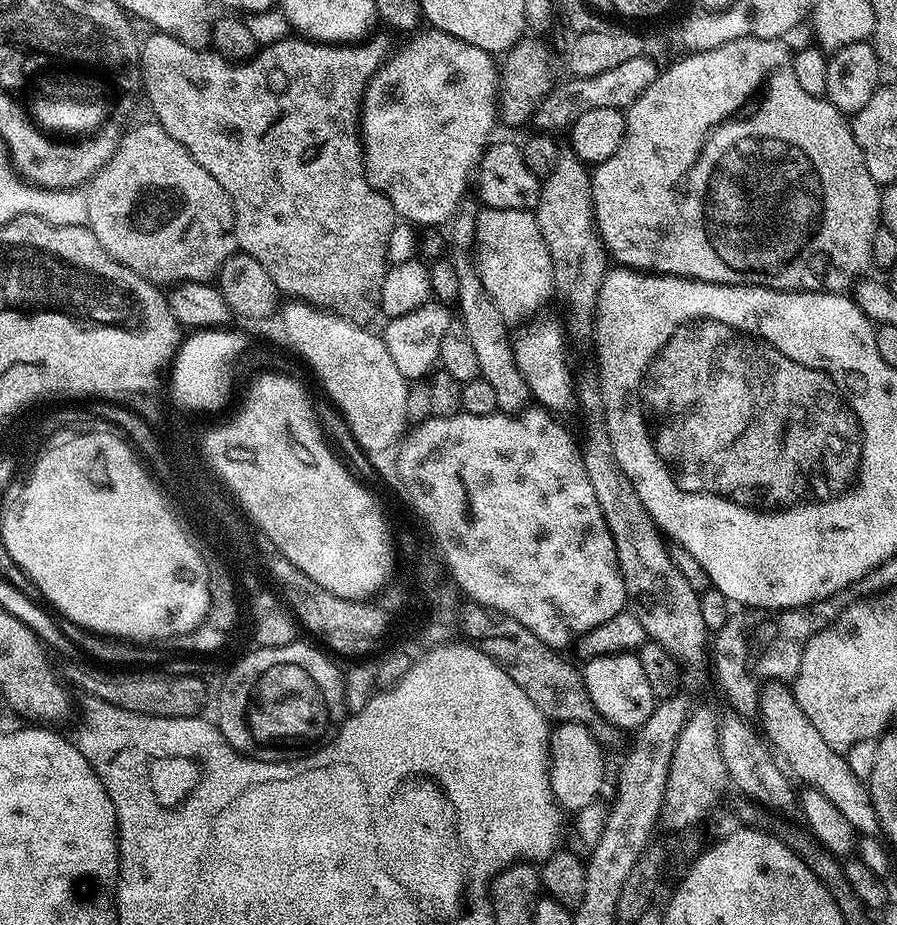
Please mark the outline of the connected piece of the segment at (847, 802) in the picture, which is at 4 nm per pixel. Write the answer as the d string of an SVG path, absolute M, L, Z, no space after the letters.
M786 686L769 688L772 689L768 693L765 691L759 699L758 713L760 712L760 720L764 723L763 735L782 760L784 755L783 763L787 771L797 781L800 779L801 785L816 788L822 794L826 794L826 798L834 802L842 818L846 818L846 822L850 822L850 826L856 829L857 833L866 836L877 835L880 832L880 823L868 793L867 783L861 777L859 780L855 770L844 761L847 760L845 753L830 750L830 745L822 739L822 734L818 734L814 722L810 722L810 718L802 714L802 706L798 706L795 691Z

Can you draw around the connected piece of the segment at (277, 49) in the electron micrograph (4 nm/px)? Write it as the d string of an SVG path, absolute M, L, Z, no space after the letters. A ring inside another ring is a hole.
M153 31L152 36L143 37L140 45L140 69L144 75L142 85L146 104L152 107L155 123L160 124L174 138L182 142L186 150L226 190L236 215L234 231L239 251L254 258L260 265L266 266L266 274L274 278L276 289L288 298L315 304L317 308L327 308L337 312L347 320L367 325L368 320L378 316L382 298L382 282L389 270L388 247L390 234L398 222L394 206L388 196L383 196L368 180L364 171L364 141L362 139L362 109L365 104L365 92L381 65L388 60L388 40L384 36L369 35L363 42L326 44L307 38L289 38L261 47L250 60L233 62L208 48L191 48L186 42L174 38L165 32Z

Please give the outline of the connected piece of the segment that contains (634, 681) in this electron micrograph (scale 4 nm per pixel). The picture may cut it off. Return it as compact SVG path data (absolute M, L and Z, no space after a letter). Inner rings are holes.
M631 652L599 656L587 661L583 665L582 675L590 702L595 706L601 721L609 720L616 728L638 729L656 708L658 701L650 690L645 672L642 671L642 662L638 662L636 655Z

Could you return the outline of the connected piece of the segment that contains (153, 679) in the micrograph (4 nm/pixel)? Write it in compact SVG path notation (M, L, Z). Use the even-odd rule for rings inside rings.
M92 667L96 668L72 668L68 676L82 691L88 692L84 694L110 702L122 710L166 718L199 716L205 711L204 699L208 696L208 688L196 676L158 676L152 670L112 670L107 676L103 667Z

